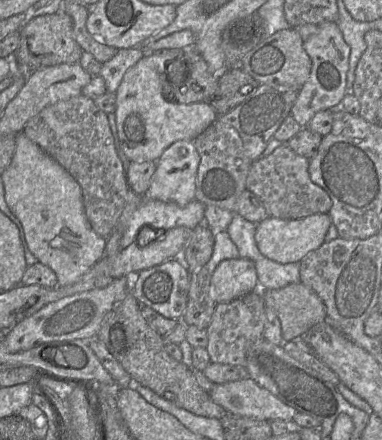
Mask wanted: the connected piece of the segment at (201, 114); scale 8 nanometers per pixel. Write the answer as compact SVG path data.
M145 53L127 70L115 92L118 136L123 151L132 162L157 161L172 143L193 141L218 119L208 101L180 104L167 100L162 93L156 59L161 59L157 53Z

